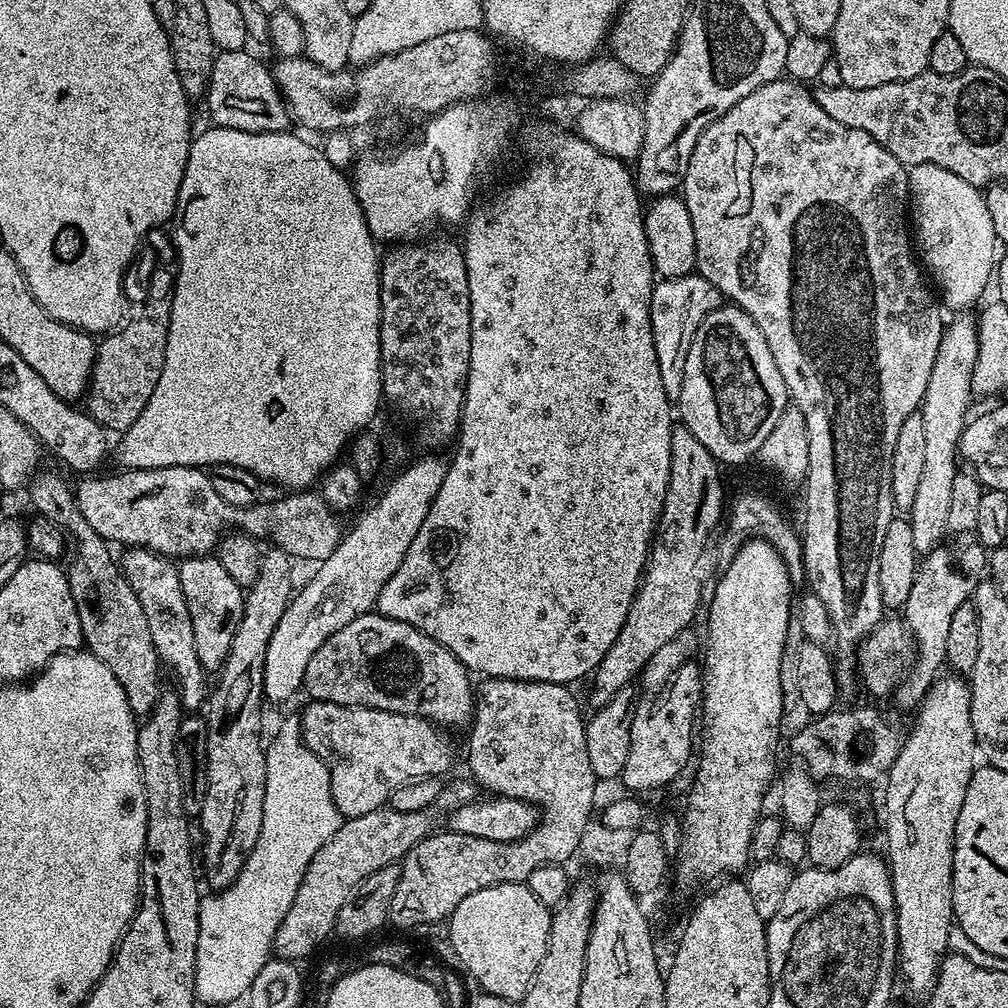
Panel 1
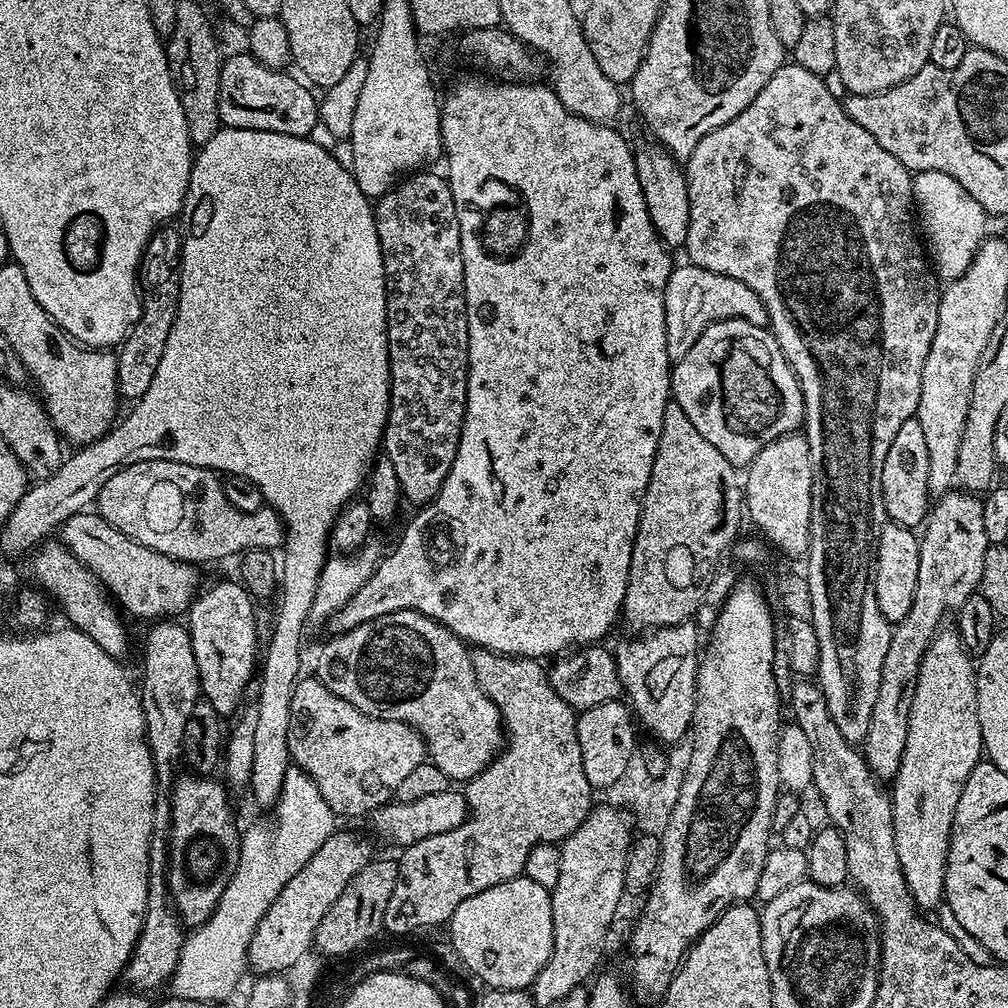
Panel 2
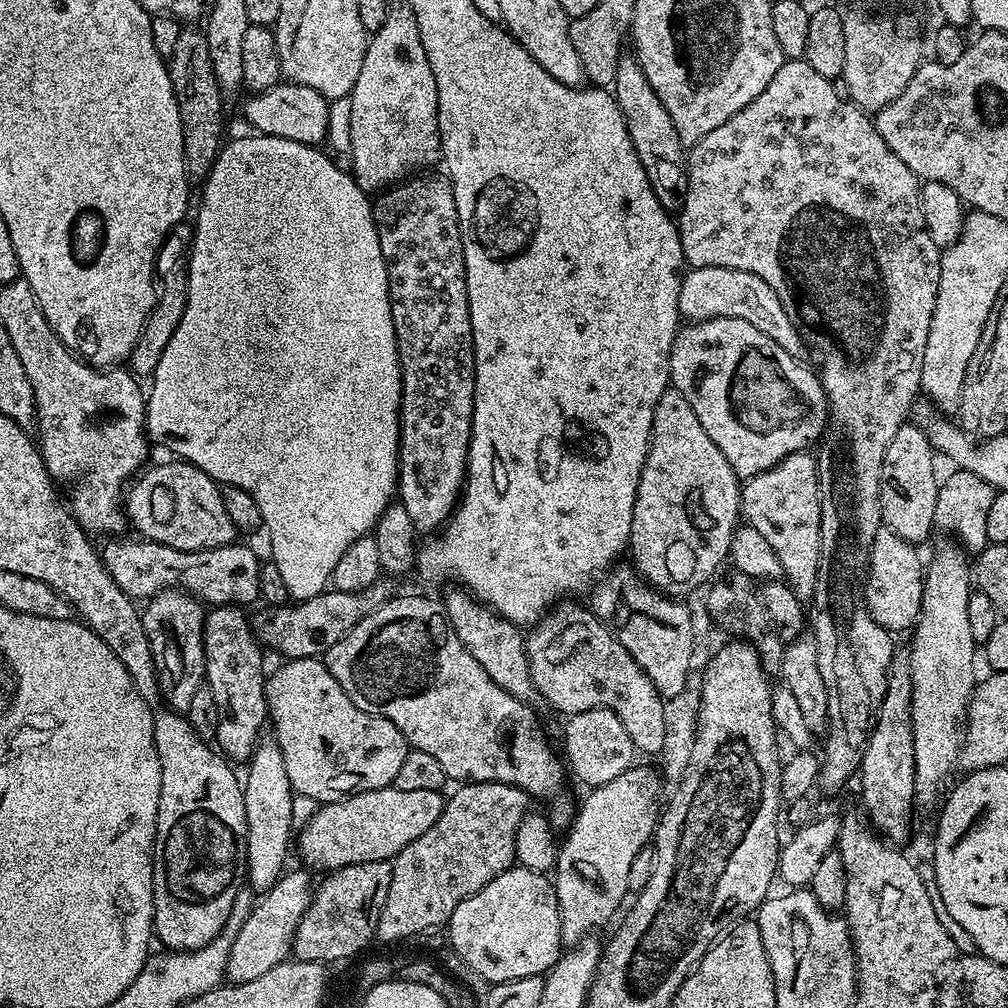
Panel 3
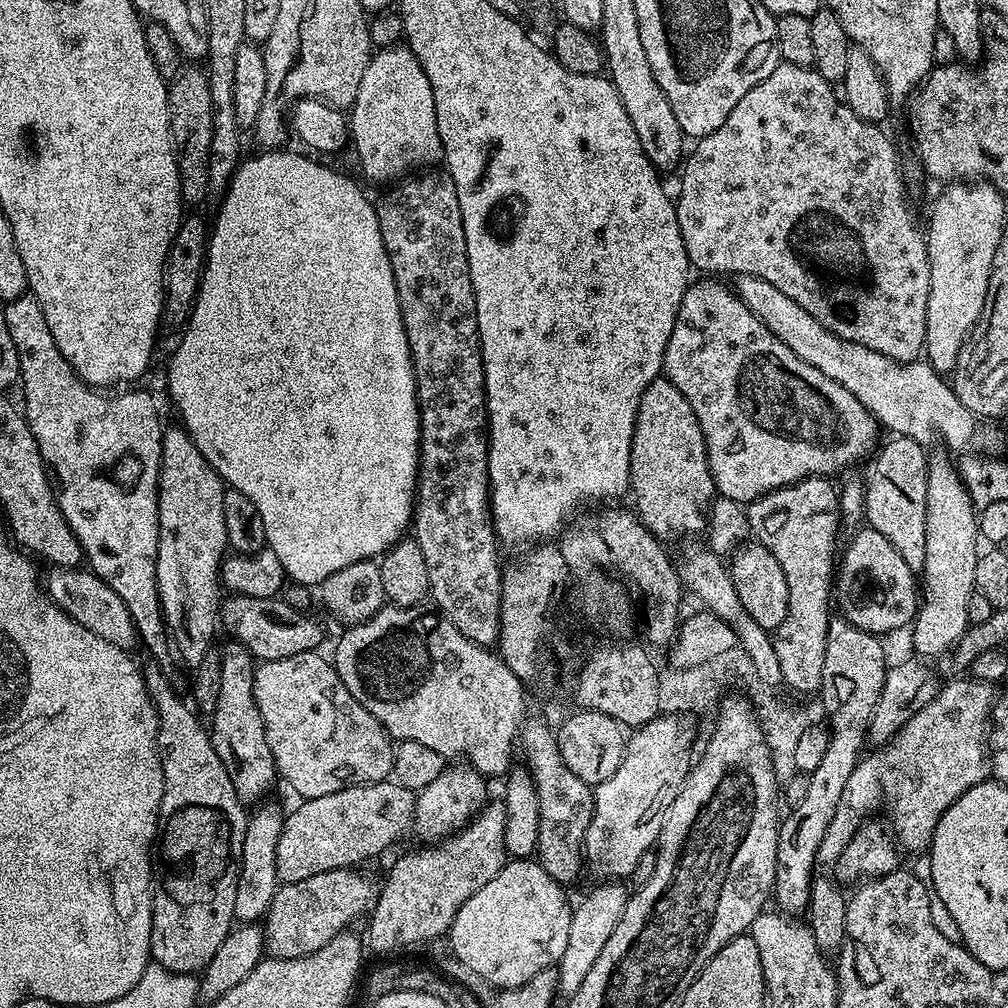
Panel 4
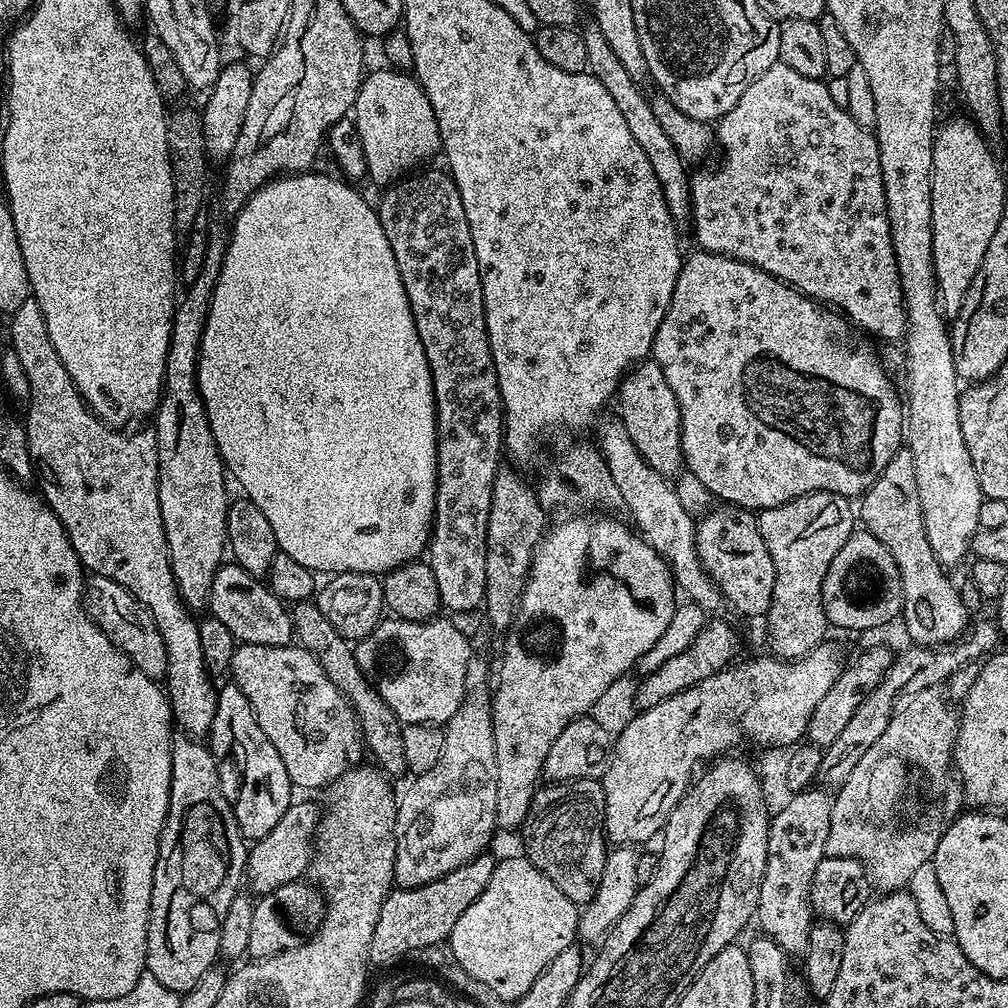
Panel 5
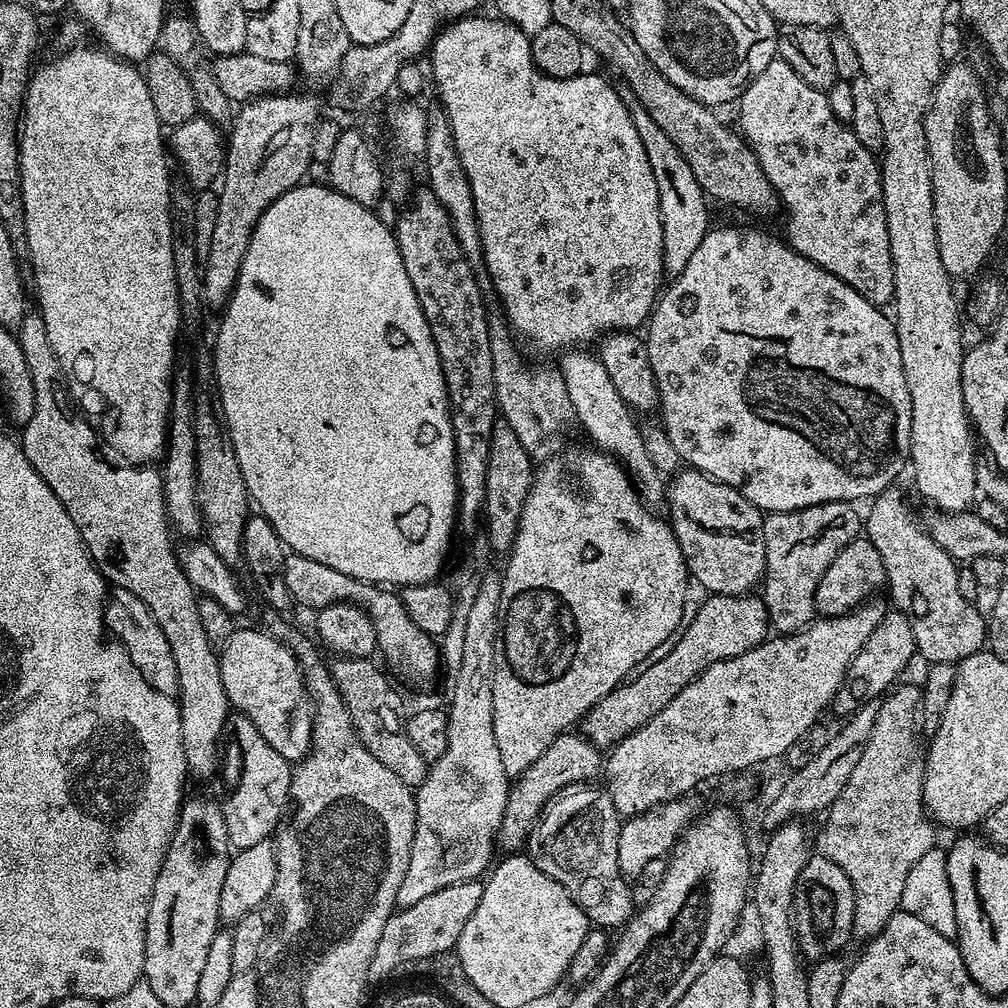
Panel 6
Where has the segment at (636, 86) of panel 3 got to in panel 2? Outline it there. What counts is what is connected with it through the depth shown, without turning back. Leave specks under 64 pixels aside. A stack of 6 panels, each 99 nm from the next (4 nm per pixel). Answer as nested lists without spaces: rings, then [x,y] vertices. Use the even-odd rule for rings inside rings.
[[[648,138],[640,145],[638,143],[635,145],[634,155],[638,182],[646,198],[646,210],[650,214],[650,222],[658,238],[667,244],[669,249],[683,249],[686,234],[690,234],[690,190],[681,161],[674,159],[669,152]]]

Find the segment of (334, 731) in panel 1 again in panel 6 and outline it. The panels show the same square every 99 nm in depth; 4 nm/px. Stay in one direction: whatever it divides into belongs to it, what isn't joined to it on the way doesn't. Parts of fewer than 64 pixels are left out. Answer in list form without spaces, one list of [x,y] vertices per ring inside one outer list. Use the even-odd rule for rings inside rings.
[[[237,627],[232,637],[224,641],[219,649],[220,669],[222,670],[222,686],[226,686],[226,698],[235,711],[241,712],[254,726],[258,726],[258,734],[282,754],[289,762],[299,762],[308,755],[312,745],[312,701],[308,688],[304,684],[304,675],[300,673],[300,664],[288,647],[276,639],[271,632],[256,628]]]

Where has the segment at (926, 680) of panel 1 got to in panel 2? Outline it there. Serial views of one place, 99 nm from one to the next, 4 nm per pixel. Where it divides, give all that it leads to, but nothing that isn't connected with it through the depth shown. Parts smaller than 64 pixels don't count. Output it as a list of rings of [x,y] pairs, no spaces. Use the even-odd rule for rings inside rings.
[[[949,490],[939,497],[940,500],[931,507],[928,519],[920,536],[920,553],[918,554],[918,586],[914,590],[914,602],[910,614],[902,618],[892,629],[890,650],[886,650],[886,662],[882,662],[882,686],[878,686],[878,699],[874,702],[874,714],[870,718],[870,730],[862,741],[864,761],[878,778],[895,777],[902,762],[902,750],[906,750],[906,730],[910,726],[910,706],[914,702],[914,690],[918,682],[918,670],[930,642],[945,623],[944,615],[955,613],[957,608],[970,598],[982,582],[982,562],[986,558],[988,539],[982,522],[983,499],[979,495],[963,491]]]

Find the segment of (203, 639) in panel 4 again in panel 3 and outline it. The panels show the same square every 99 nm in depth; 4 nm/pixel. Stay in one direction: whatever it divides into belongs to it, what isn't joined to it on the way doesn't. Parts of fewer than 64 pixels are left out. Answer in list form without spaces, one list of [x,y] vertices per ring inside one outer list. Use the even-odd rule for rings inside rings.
[[[183,590],[156,593],[143,605],[140,617],[150,638],[150,654],[154,654],[154,670],[158,674],[161,701],[173,712],[187,713],[194,693],[205,687],[204,618],[206,608],[197,597]]]

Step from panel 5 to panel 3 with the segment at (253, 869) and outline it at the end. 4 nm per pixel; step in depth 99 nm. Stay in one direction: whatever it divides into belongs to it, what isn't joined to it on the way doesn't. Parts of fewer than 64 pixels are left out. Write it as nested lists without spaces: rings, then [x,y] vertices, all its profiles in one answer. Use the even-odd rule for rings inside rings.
[[[394,787],[379,788],[378,790],[366,790],[365,792],[355,792],[352,796],[347,796],[344,800],[339,800],[333,804],[321,804],[317,807],[316,813],[306,821],[298,832],[298,848],[300,844],[300,856],[309,864],[307,867],[324,868],[323,870],[335,870],[345,868],[351,864],[361,864],[362,862],[378,862],[379,860],[392,860],[406,846],[410,846],[410,842],[414,842],[414,838],[422,838],[422,834],[426,834],[426,830],[430,830],[430,826],[434,826],[434,822],[438,822],[438,818],[444,809],[445,797],[440,792],[434,790],[398,790]]]

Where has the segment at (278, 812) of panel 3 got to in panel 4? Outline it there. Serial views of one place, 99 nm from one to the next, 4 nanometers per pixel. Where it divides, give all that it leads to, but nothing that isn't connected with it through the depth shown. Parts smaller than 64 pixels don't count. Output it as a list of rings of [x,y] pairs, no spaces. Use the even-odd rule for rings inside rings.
[[[272,798],[257,803],[253,808],[256,809],[251,809],[246,834],[242,838],[238,894],[234,894],[234,917],[240,922],[256,922],[268,915],[268,907],[280,880],[276,869],[276,855],[278,854],[278,838],[282,836],[285,809],[280,809]]]

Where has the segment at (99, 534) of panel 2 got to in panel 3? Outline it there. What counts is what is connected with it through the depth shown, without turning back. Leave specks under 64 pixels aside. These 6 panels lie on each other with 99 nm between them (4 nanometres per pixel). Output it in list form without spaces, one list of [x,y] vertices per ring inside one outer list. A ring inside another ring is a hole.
[[[112,538],[105,543],[108,545],[102,548],[102,559],[110,578],[114,578],[116,585],[137,602],[147,601],[158,592],[175,588],[199,598],[208,606],[249,606],[260,600],[258,574],[262,560],[256,557],[254,549],[247,548],[241,542],[207,548],[201,552],[183,552],[155,544],[153,540],[120,539],[124,538]]]

